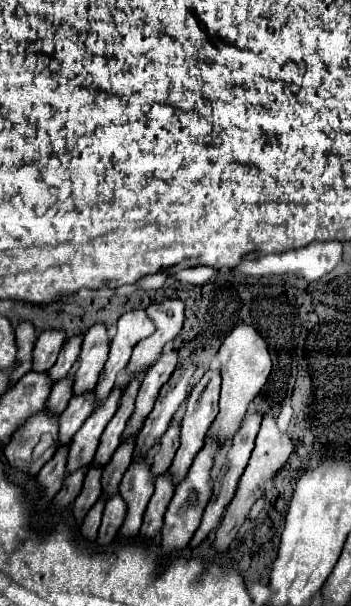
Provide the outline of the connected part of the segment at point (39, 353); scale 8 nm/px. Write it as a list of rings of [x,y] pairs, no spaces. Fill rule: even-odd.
[[[44,331],[40,333],[36,345],[34,345],[34,365],[32,371],[48,371],[60,353],[60,347],[64,345],[64,333],[62,331]]]

